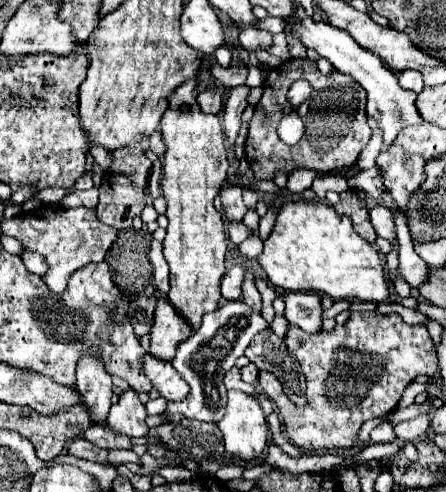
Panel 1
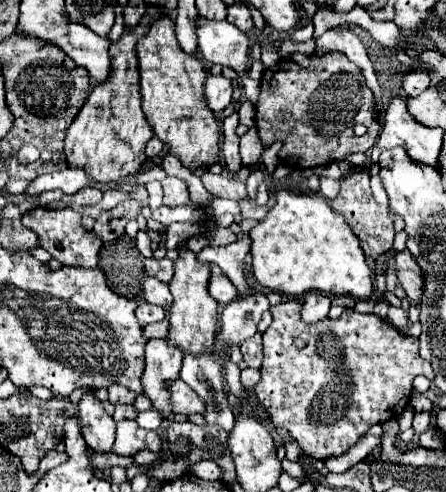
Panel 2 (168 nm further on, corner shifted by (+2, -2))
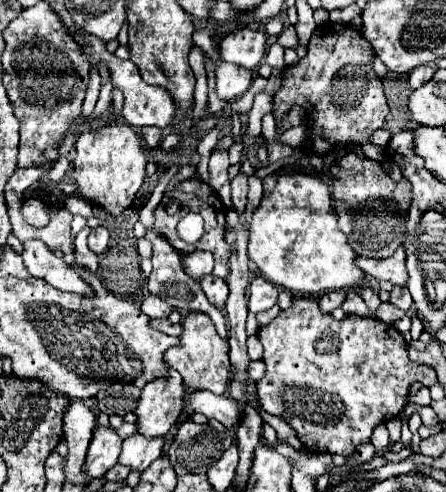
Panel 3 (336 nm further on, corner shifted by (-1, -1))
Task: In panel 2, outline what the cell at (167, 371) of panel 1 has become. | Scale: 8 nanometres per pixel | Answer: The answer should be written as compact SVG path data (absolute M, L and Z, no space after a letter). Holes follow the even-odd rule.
M173 380L169 382L169 394L171 394L171 414L201 414L203 406L201 400L197 398L197 394L193 394L193 390L189 390L189 386L185 386L185 382L181 380Z

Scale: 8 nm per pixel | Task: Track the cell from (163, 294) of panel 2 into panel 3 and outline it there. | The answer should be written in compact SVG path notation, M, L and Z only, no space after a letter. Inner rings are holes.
M148 295L142 303L142 313L146 313L150 319L164 319L172 313L172 307L166 301L158 301L158 297Z

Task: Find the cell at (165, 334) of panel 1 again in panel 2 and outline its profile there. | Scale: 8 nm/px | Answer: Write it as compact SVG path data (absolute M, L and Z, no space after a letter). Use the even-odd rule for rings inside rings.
M151 338L145 346L147 368L143 372L145 396L153 402L157 410L163 412L163 418L169 416L169 392L167 384L179 378L183 352L177 346L169 346L167 338Z

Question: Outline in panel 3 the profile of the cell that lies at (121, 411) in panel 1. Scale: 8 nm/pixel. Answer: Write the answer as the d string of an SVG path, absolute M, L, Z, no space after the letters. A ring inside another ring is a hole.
M134 433L128 439L124 439L124 443L122 443L120 463L128 465L136 473L142 473L156 457L160 457L162 447L164 447L162 437L146 439L146 437L140 437L138 433Z

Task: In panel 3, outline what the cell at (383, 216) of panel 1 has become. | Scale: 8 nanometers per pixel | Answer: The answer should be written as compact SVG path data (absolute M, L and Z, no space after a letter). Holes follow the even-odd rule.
M394 287L390 293L390 303L402 311L408 311L412 307L412 297L406 287Z

